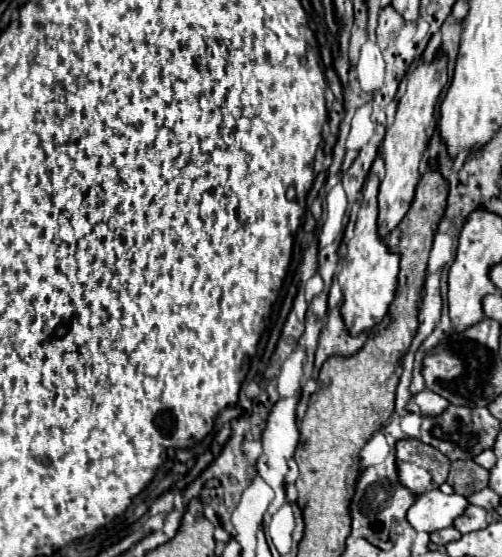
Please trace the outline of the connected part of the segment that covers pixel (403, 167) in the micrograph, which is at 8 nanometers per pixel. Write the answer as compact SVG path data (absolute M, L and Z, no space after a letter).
M438 55L430 63L420 63L412 75L408 75L408 87L404 97L398 103L396 121L388 129L386 139L382 143L382 157L386 163L386 177L380 181L380 193L378 193L378 235L380 239L386 239L392 229L398 227L398 223L404 219L406 211L410 209L410 203L414 199L416 183L420 181L420 161L424 155L424 149L430 139L432 123L434 123L434 109L440 91L444 89L448 81L446 75L446 57Z

